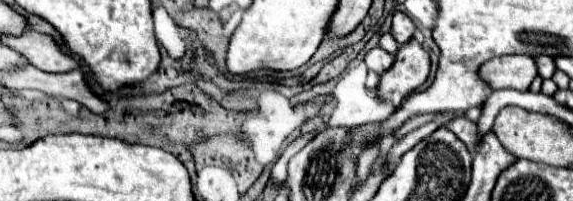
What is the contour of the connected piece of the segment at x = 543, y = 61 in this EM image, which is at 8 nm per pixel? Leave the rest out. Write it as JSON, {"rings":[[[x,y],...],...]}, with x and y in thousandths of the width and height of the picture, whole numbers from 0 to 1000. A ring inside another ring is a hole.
{"rings":[[[935,274],[932,303],[935,303],[935,333],[939,333],[939,373],[949,383],[949,393],[963,383],[963,363],[970,353],[967,303],[963,303],[963,284],[956,284],[956,274]]]}

